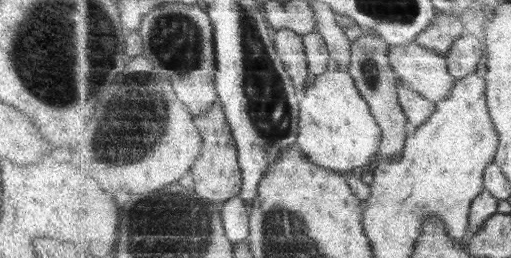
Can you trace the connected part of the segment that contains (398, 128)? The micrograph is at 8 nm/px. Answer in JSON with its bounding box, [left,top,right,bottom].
[348,33,409,161]

